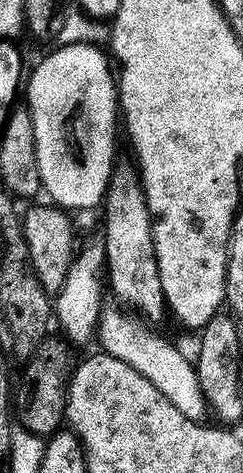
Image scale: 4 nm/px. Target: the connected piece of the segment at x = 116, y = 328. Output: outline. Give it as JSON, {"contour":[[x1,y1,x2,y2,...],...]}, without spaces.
{"contour":[[113,306,104,307,100,311,99,323,96,326,95,333,96,337,101,340,102,346,100,347,106,353,113,355,114,358,125,360,135,371,141,372,157,388,157,392,161,392,161,396,169,399,173,408,177,408,177,412,185,412,185,416,196,420,202,419,204,417,202,414,209,410,209,402,199,383,194,363,190,359,188,361,175,345,149,328,147,326,149,324,140,315,134,314,129,314]]}

